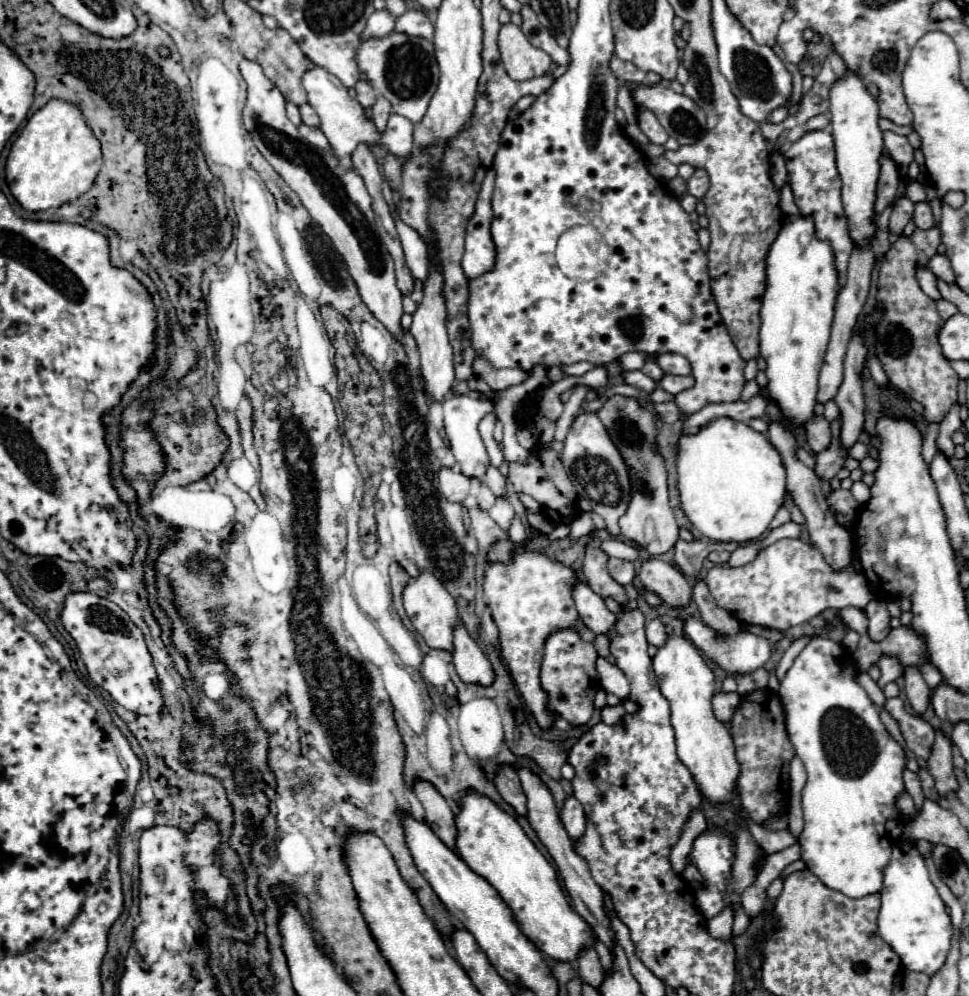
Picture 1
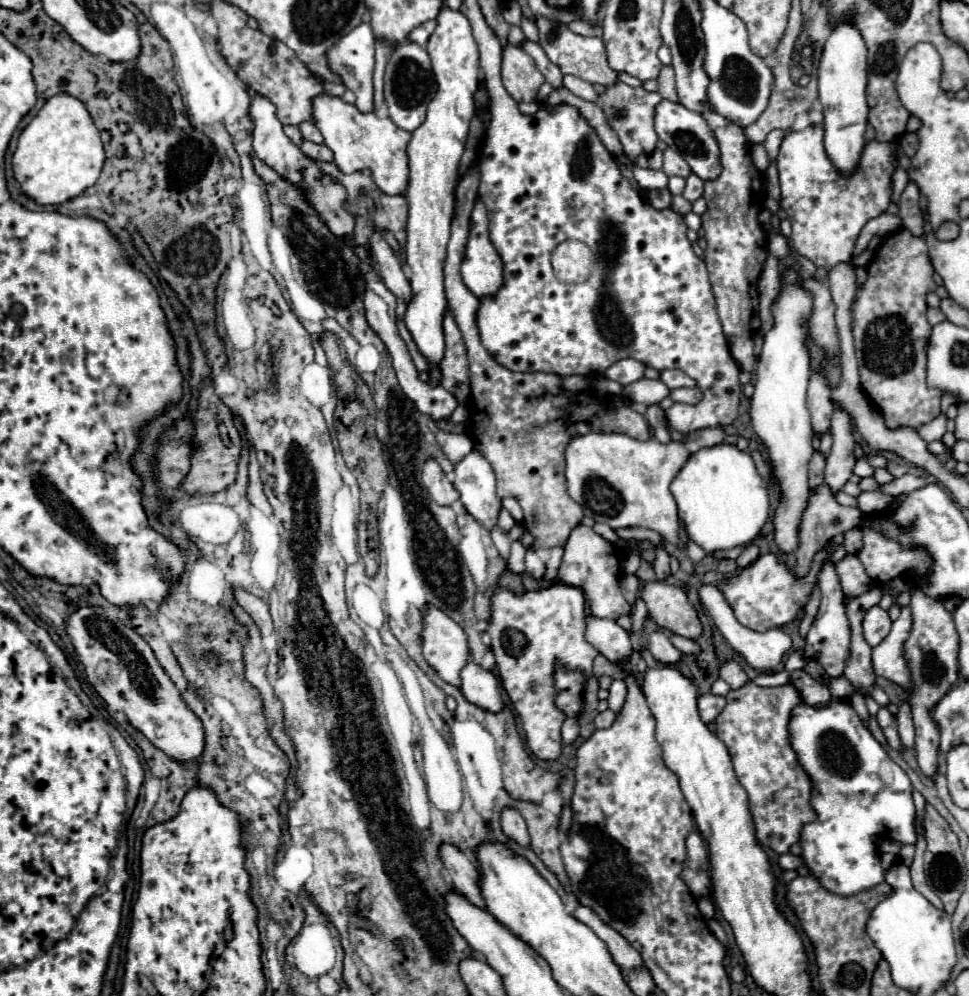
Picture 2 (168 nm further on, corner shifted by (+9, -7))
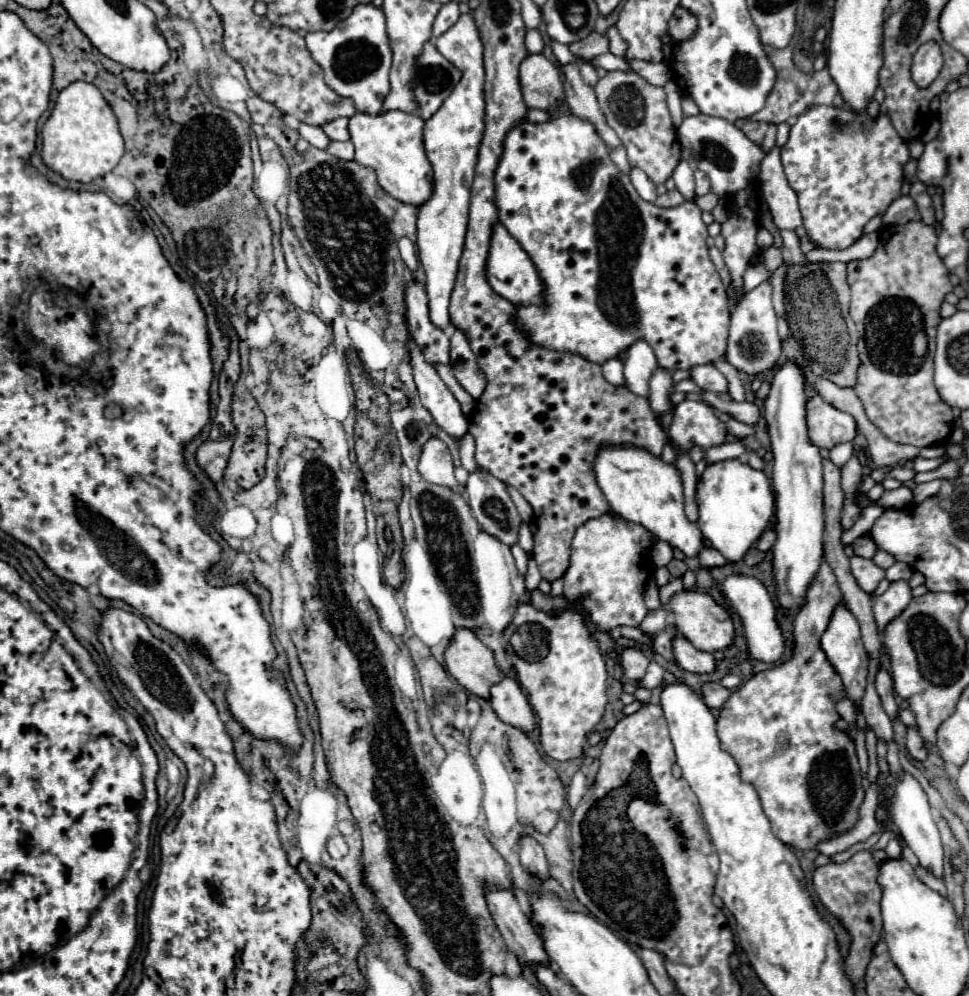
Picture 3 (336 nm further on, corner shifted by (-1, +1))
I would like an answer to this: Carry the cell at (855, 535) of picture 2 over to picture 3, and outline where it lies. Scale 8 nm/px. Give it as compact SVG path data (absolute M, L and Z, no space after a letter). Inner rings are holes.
M859 536L851 546L853 546L855 554L861 556L861 558L873 558L875 552L877 552L877 546L869 536Z

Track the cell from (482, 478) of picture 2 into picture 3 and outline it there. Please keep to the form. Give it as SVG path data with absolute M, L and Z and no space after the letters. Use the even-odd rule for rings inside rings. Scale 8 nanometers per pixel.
M475 472L469 476L469 482L467 482L467 502L473 510L473 516L477 518L479 526L483 528L483 532L495 536L499 542L507 544L507 546L513 546L517 544L519 540L519 526L521 526L521 516L511 500L511 496L507 494L505 490L505 484L501 480L497 480L493 474L489 472Z

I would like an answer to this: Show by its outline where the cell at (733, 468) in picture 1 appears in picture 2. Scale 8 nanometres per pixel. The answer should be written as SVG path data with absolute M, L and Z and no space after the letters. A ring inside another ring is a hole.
M715 444L715 446L701 448L699 452L691 454L685 466L673 478L671 492L677 500L679 520L683 522L689 538L695 544L699 544L705 552L727 550L727 548L735 548L741 544L749 544L755 536L759 536L769 516L767 482L759 476L751 454L739 450L735 444Z

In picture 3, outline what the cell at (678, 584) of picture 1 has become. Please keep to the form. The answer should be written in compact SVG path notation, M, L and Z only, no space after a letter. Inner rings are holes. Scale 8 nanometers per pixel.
M679 592L669 602L671 612L675 614L675 626L677 630L697 648L703 652L717 652L731 648L735 642L735 624L729 616L729 612L719 606L709 594L705 592Z

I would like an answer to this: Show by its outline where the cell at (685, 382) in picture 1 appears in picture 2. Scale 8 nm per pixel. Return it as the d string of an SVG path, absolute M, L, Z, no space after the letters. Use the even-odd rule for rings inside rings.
M675 388L671 390L669 398L673 402L685 402L685 404L697 404L701 400L701 392L697 388Z

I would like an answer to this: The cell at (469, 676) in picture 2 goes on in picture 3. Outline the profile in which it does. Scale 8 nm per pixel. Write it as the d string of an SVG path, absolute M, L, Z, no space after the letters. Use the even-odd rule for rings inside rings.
M503 678L499 684L491 688L491 706L505 724L525 734L533 732L535 728L533 708L515 680Z

